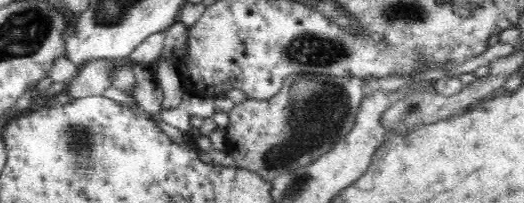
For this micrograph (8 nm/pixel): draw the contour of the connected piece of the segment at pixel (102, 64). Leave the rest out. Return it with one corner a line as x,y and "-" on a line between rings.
128,58
115,60
91,60
79,67
77,77
67,82
63,94
75,99
104,96
112,86
112,73
118,67
132,69
135,65

